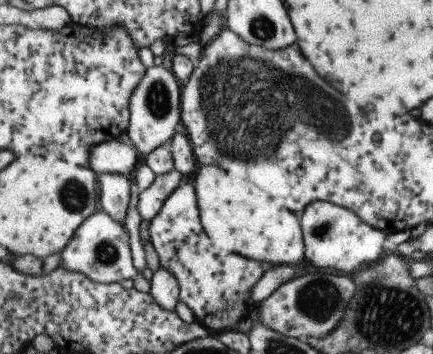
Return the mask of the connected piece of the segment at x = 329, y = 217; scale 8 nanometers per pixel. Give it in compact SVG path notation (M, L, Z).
M310 202L302 210L298 224L302 228L305 261L308 260L316 268L354 274L356 270L378 262L385 255L382 244L386 233L368 226L354 212L330 202Z

